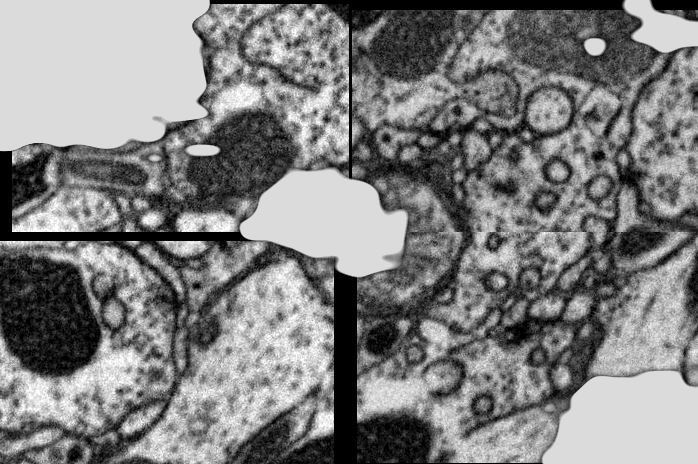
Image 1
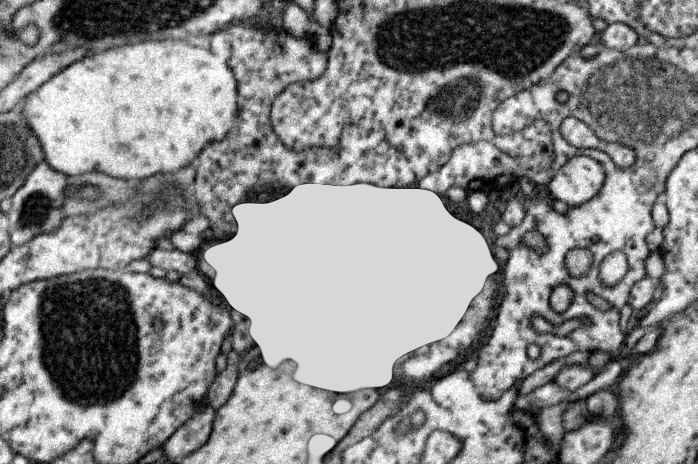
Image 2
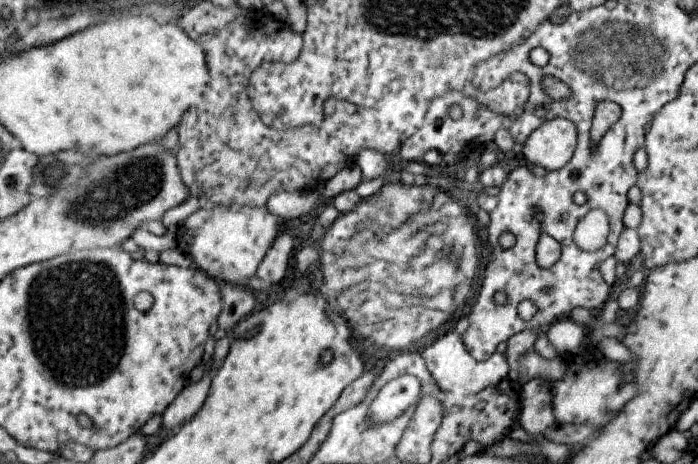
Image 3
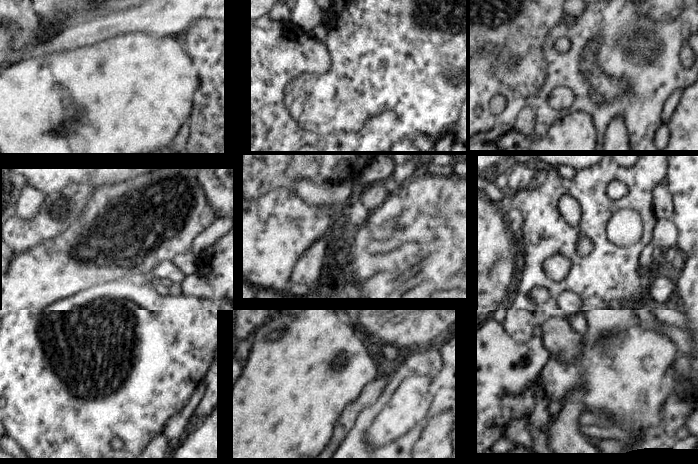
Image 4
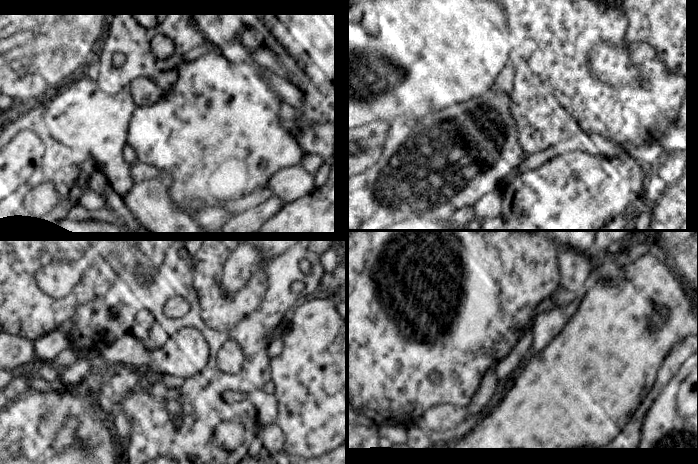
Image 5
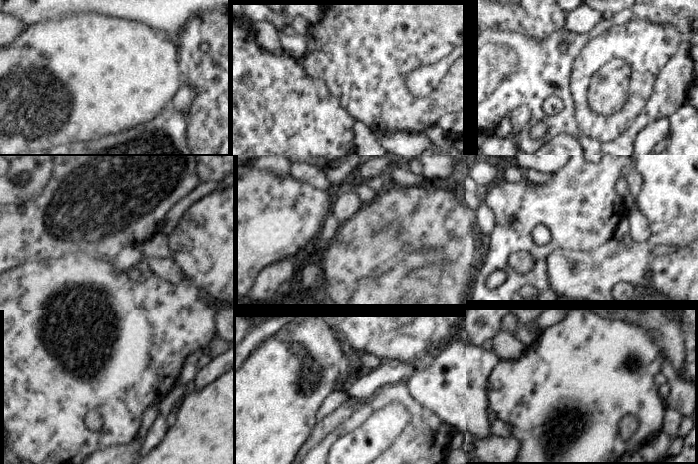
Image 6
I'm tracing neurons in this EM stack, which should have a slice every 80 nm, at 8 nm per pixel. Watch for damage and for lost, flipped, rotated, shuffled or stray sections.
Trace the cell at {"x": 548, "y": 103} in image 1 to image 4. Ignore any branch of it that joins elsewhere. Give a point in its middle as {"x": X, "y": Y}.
{"x": 572, "y": 138}

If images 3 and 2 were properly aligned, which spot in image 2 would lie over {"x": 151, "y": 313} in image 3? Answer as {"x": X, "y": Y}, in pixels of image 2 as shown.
{"x": 164, "y": 336}

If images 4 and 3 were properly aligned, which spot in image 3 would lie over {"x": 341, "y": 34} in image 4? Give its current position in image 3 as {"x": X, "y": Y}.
{"x": 313, "y": 31}

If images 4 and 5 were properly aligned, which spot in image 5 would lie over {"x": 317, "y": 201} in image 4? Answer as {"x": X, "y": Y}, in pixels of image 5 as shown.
{"x": 614, "y": 169}

